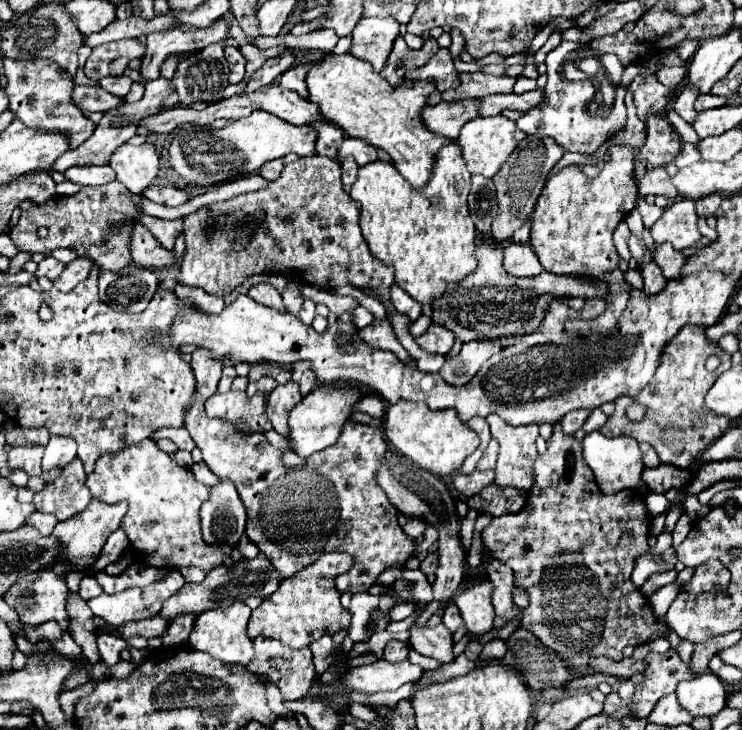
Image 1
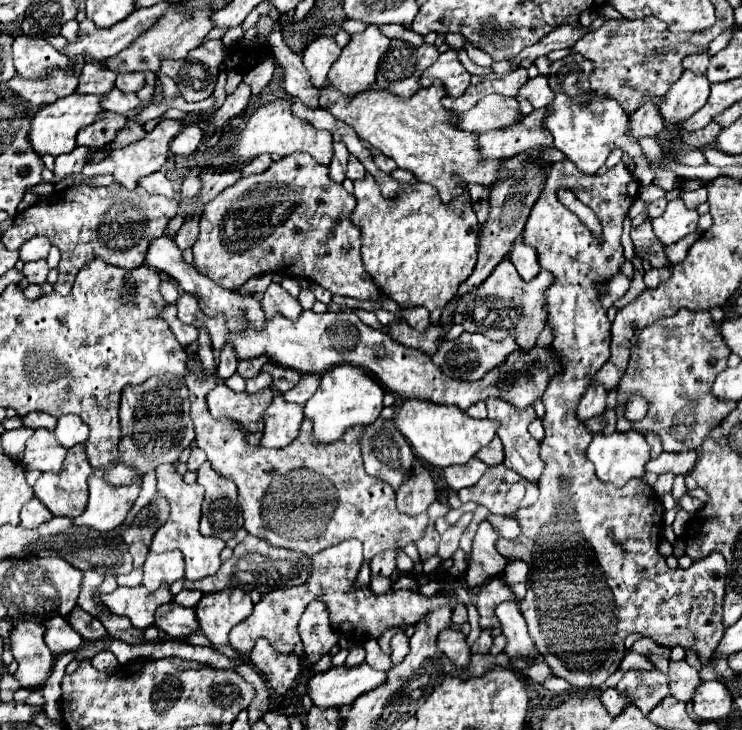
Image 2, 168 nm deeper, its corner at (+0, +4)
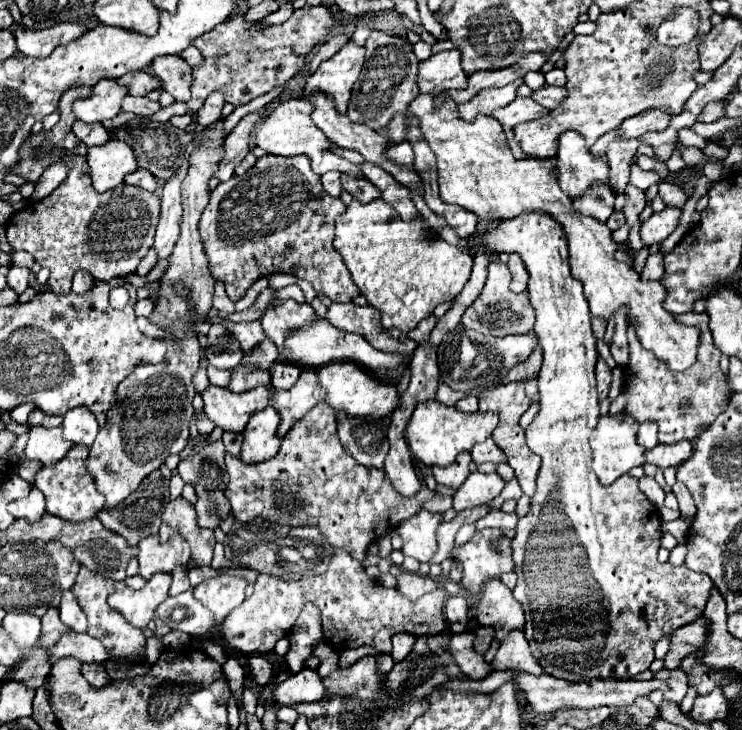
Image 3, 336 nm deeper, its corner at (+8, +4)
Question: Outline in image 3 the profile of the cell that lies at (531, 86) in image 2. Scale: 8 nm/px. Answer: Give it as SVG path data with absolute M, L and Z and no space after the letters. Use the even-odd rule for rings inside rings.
M544 86L544 88L540 88L540 90L536 90L536 92L532 94L532 100L534 100L534 102L538 102L540 106L544 106L544 108L554 110L554 108L558 108L558 106L564 102L564 98L566 98L566 96L568 96L566 88L558 88L558 86Z

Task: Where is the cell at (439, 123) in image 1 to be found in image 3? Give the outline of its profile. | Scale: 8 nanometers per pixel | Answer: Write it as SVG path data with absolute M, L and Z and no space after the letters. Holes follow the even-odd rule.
M516 98L512 104L508 104L504 108L498 108L492 114L492 118L496 118L500 124L506 124L506 126L514 128L520 122L530 122L530 120L542 118L548 112L550 112L548 108L536 104L532 98Z

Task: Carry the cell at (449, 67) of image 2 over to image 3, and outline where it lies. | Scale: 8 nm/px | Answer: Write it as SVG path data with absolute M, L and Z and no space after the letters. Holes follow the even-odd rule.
M448 50L420 62L418 88L422 94L440 94L450 88L466 88L468 76L460 66L460 52Z

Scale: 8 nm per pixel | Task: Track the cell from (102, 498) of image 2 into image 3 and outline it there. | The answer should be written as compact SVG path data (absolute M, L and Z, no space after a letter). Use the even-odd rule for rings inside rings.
M220 120L220 122L214 122L206 132L204 132L204 136L202 136L202 140L200 140L200 144L196 146L196 150L190 154L190 168L188 168L188 174L186 174L186 178L184 178L184 182L182 182L182 210L184 210L184 214L182 214L182 222L180 222L180 238L176 240L176 244L174 244L174 250L172 250L172 254L168 256L168 268L166 268L166 272L162 274L162 278L160 278L160 290L158 290L158 300L156 300L156 310L150 314L150 322L152 324L156 324L162 332L164 332L164 336L160 338L160 340L164 340L166 342L166 348L168 348L168 352L166 352L166 360L162 360L160 364L148 364L148 362L140 362L140 364L136 364L136 368L132 370L132 374L124 380L124 382L120 382L120 386L118 386L118 402L116 402L116 406L108 412L108 418L106 418L106 424L98 430L98 436L96 436L96 440L94 440L94 444L90 446L90 456L88 456L88 470L92 472L92 476L94 476L94 480L96 480L96 486L100 488L100 492L106 496L106 506L104 506L104 510L108 510L108 508L114 508L120 500L124 500L128 494L132 494L138 486L140 486L140 482L150 474L150 472L154 472L154 470L158 470L162 464L164 464L164 460L166 460L166 456L170 456L170 454L178 454L178 452L182 452L184 448L186 448L186 444L188 444L188 438L190 438L190 420L192 420L192 414L194 414L194 408L192 408L192 400L194 400L194 386L192 386L192 376L194 376L194 372L198 370L198 366L200 366L200 344L198 344L198 338L196 338L196 324L202 320L202 318L206 318L208 316L208 312L210 312L210 308L212 308L212 294L214 294L214 278L210 276L210 270L208 270L208 256L206 256L206 252L204 252L204 246L202 246L202 238L200 238L200 232L198 232L198 220L200 220L200 214L202 214L202 210L208 206L208 202L210 202L210 188L208 188L208 180L212 178L212 174L216 172L216 168L218 168L218 162L224 158L224 140L226 140L226 132L224 132L224 120ZM176 284L182 284L184 286L184 290L182 292L178 292L176 290ZM174 340L174 342L172 342Z

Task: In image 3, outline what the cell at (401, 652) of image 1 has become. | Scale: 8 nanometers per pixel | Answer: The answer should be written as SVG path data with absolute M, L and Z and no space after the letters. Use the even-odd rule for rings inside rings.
M406 632L396 634L396 636L392 638L392 644L394 644L394 648L392 648L392 658L394 658L394 662L404 660L404 658L412 652L414 642L416 642L416 636L412 636L412 634L406 634Z

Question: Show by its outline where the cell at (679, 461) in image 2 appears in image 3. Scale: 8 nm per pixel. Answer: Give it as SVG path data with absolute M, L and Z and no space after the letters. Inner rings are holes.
M688 440L668 444L668 446L658 444L652 450L646 450L646 462L654 464L654 466L660 466L660 468L678 466L684 460L688 460L690 452L692 452L692 442L688 442Z

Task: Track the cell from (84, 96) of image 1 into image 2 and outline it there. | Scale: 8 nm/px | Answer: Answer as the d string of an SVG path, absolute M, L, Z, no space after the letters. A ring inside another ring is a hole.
M112 88L106 94L102 94L100 104L106 110L120 112L120 114L130 114L140 104L140 100L136 98L136 94L126 94L126 92L120 92L118 88Z

